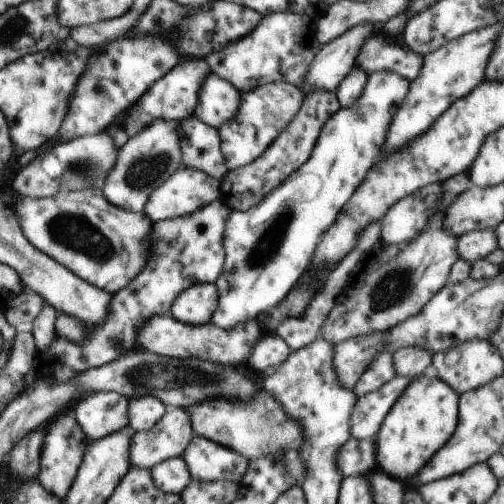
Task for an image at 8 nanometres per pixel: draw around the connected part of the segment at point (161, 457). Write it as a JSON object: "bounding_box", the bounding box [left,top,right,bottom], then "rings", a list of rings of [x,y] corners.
{"bounding_box":[129,408,193,471],"rings":[[[171,408],[150,430],[131,433],[129,463],[150,471],[162,461],[182,457],[193,436],[189,412]]]}

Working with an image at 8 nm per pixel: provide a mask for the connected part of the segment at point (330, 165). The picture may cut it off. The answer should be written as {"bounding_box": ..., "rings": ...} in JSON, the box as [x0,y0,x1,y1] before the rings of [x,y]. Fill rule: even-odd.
{"bounding_box":[211,72,410,328],"rings":[[[374,72],[368,76],[365,86],[362,96],[349,109],[341,108],[326,121],[310,159],[256,206],[247,211],[231,212],[225,224],[223,238],[224,268],[215,282],[219,299],[211,318],[213,325],[232,328],[242,321],[257,320],[260,312],[270,310],[282,301],[305,274],[321,234],[331,227],[358,184],[366,178],[368,170],[380,158],[382,144],[386,142],[386,132],[408,94],[410,82],[397,72]]]}

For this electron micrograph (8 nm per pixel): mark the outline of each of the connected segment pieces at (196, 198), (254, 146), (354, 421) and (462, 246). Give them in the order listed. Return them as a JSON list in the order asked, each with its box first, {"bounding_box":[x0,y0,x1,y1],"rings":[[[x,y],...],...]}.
[{"bounding_box":[143,168,221,223],"rings":[[[193,168],[178,169],[164,184],[155,188],[148,197],[143,212],[152,223],[166,219],[183,217],[204,208],[219,198],[221,182],[205,172]]]},{"bounding_box":[218,81,304,170],"rings":[[[286,81],[256,86],[241,93],[241,105],[236,116],[218,129],[221,151],[229,170],[242,168],[256,160],[298,114],[304,99],[303,90]]]},{"bounding_box":[350,375,418,440],"rings":[[[394,375],[378,390],[357,397],[350,419],[350,434],[358,440],[375,439],[383,420],[412,380],[418,377]]]},{"bounding_box":[455,229,498,264],"rings":[[[478,229],[458,237],[455,247],[458,259],[462,258],[462,260],[473,264],[494,252],[498,246],[495,232],[492,229]]]}]

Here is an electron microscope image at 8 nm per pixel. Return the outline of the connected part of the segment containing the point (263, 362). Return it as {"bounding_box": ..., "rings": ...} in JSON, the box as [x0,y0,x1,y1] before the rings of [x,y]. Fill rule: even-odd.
{"bounding_box":[248,334,291,372],"rings":[[[265,334],[253,348],[248,367],[257,372],[280,366],[291,353],[290,347],[276,334]]]}

